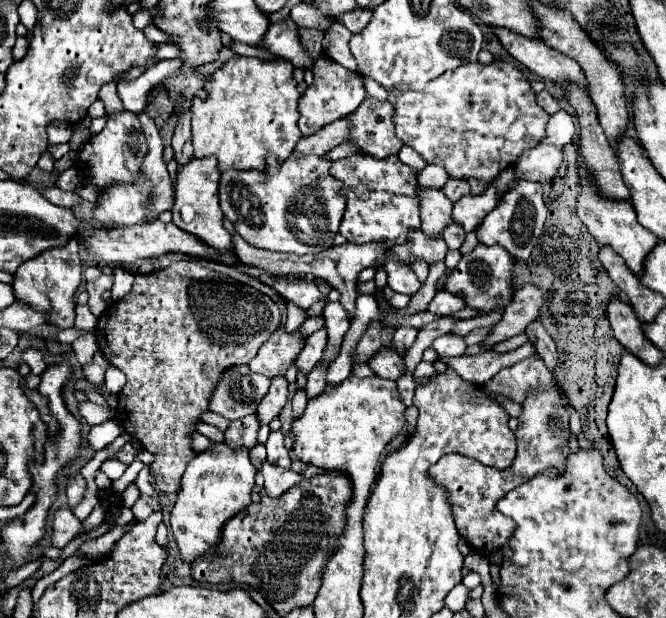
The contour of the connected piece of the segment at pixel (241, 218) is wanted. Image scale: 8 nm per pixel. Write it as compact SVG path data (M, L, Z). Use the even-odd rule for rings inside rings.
M273 156L267 160L265 172L239 172L227 170L221 174L219 182L219 202L223 214L233 222L237 234L243 236L251 246L263 250L277 250L277 252L295 252L307 254L315 248L331 248L333 238L339 232L339 224L345 212L345 198L341 196L341 182L329 176L331 162L323 156L291 156L283 164L279 164Z

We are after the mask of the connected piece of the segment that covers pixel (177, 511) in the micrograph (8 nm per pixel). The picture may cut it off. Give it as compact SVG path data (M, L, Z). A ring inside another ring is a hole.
M213 442L211 450L197 454L197 458L189 462L171 512L171 528L177 538L181 560L193 564L197 558L217 548L225 522L251 504L255 474L257 470L249 460L249 452L237 452L225 442Z

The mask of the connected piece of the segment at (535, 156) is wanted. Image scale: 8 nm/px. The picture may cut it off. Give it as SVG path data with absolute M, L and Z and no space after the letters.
M539 144L537 148L523 152L521 158L515 162L515 180L499 194L499 200L505 192L509 192L517 182L531 180L531 182L551 182L557 176L557 170L563 162L563 150L557 146Z

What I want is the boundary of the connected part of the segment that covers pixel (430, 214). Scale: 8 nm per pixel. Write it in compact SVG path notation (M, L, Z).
M419 188L421 200L421 230L429 238L439 238L441 232L453 222L451 220L451 202L443 196L441 190Z

